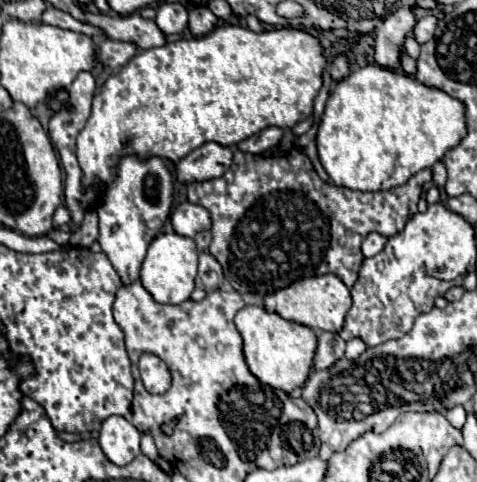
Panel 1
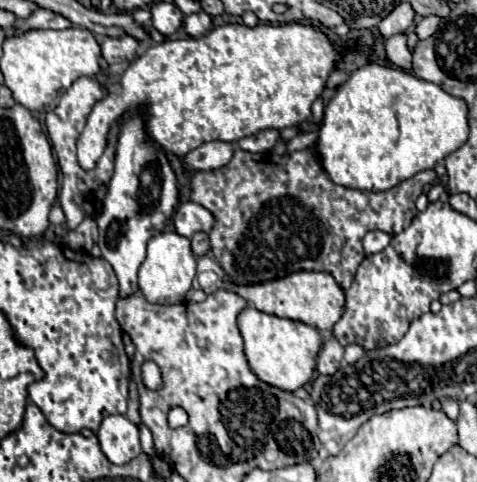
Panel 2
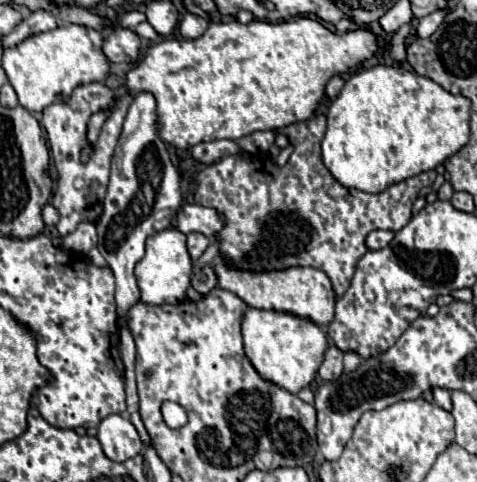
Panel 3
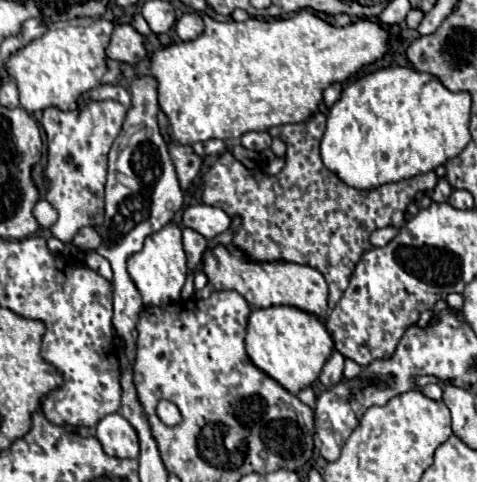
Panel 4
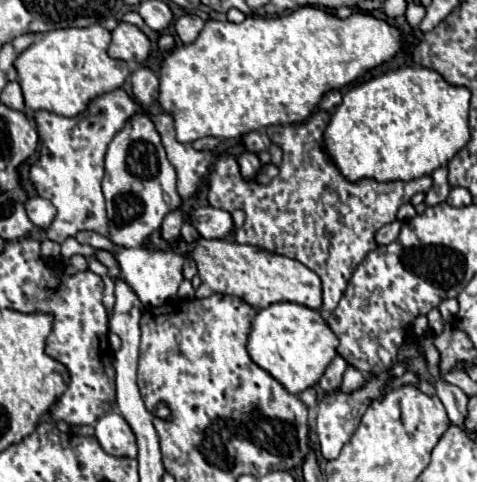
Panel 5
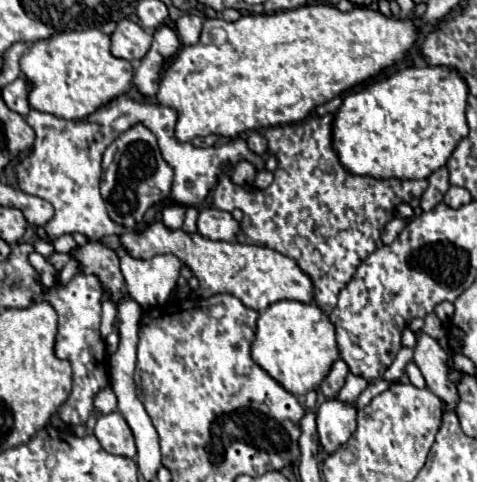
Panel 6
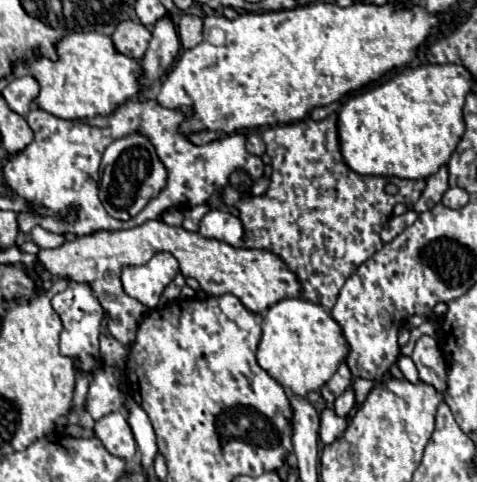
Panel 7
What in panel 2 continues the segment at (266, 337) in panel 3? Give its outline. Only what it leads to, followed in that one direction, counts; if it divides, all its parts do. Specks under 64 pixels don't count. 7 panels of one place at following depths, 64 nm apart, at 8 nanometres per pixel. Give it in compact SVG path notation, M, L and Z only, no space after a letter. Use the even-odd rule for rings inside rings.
M246 306L238 314L238 328L244 338L244 354L248 364L262 382L286 392L294 392L312 380L316 370L316 356L322 346L322 336L316 328L296 320L264 314L256 306Z

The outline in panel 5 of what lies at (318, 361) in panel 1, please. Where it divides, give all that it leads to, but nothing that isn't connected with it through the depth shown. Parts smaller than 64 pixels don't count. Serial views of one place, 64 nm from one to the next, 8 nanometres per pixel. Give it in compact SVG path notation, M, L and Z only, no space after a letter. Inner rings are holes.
M338 354L326 368L326 372L322 374L320 378L320 386L326 390L326 392L334 392L336 388L340 388L342 384L342 374L346 370L346 360Z

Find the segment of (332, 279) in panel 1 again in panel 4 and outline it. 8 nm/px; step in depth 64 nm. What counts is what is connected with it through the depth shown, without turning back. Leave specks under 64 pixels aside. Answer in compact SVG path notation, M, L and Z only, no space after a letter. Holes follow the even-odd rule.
M218 246L206 250L202 256L204 272L208 274L208 286L214 290L234 290L238 292L252 308L270 308L270 306L292 306L302 312L310 312L316 318L324 320L328 316L328 284L316 268L300 266L292 262L272 262L272 264L252 264L246 262L240 250L228 250Z

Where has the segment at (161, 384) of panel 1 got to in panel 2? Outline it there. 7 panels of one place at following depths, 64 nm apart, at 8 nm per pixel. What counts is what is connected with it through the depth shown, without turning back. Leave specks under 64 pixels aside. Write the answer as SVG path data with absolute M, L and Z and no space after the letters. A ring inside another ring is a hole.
M146 360L142 364L142 378L144 378L144 384L152 390L156 390L156 388L160 388L160 384L164 384L158 364L152 364L152 360Z

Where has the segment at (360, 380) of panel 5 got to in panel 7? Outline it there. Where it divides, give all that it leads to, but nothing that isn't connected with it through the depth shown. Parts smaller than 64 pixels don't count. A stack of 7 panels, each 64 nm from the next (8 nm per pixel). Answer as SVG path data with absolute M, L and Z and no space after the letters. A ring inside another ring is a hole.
M348 386L348 390L346 390L346 392L342 392L342 394L336 398L336 402L334 402L336 414L340 414L340 416L348 414L348 412L352 410L354 402L356 402L356 392L354 392L354 388L352 388L352 386Z

